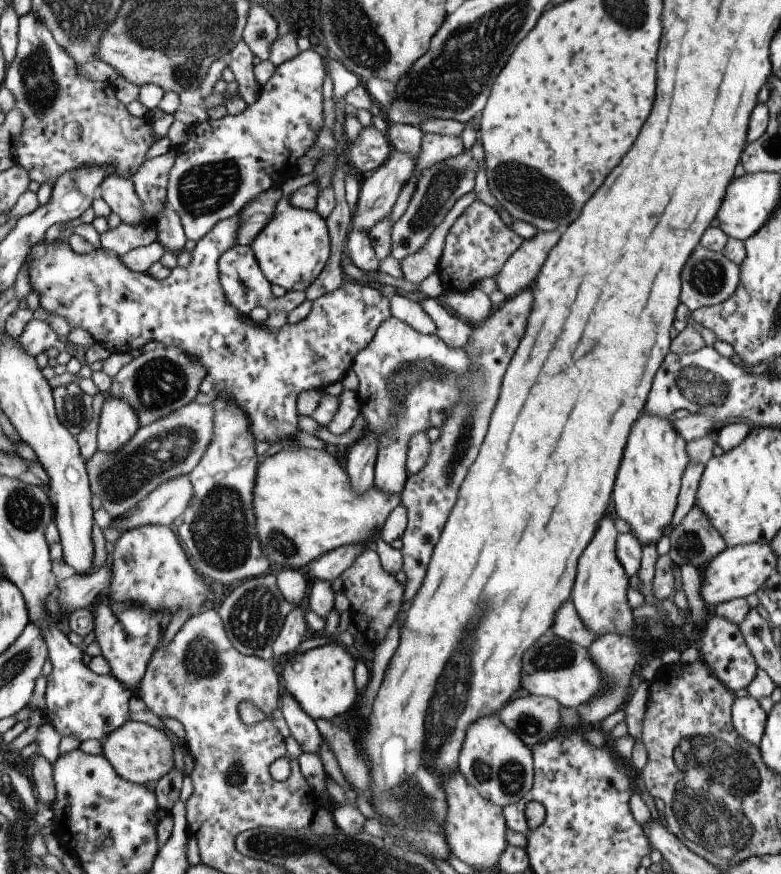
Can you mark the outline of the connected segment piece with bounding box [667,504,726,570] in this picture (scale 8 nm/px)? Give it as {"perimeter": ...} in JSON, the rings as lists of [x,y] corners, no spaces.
{"perimeter":[[[695,504],[668,538],[668,557],[678,567],[689,563],[699,570],[726,547],[707,515]]]}

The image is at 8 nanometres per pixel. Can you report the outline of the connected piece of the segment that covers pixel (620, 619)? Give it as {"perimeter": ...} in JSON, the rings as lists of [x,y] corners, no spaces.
{"perimeter":[[[614,516],[603,518],[599,522],[599,528],[589,542],[589,546],[583,550],[577,562],[577,574],[575,574],[575,584],[569,600],[573,603],[574,611],[582,625],[596,637],[607,633],[623,634],[631,636],[633,640],[638,640],[632,636],[636,632],[633,623],[631,606],[627,604],[626,590],[629,586],[629,578],[619,564],[614,553],[614,542],[618,533],[613,525]]]}

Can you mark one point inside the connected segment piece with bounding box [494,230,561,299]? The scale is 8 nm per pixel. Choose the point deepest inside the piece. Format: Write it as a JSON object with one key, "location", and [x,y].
{"location":[519,270]}

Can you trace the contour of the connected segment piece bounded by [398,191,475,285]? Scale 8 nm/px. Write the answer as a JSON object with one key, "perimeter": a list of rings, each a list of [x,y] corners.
{"perimeter":[[[473,191],[463,194],[453,203],[447,214],[443,216],[443,220],[437,223],[421,248],[398,261],[402,275],[407,282],[417,285],[430,274],[437,272],[442,246],[449,227],[473,201],[475,201]]]}

